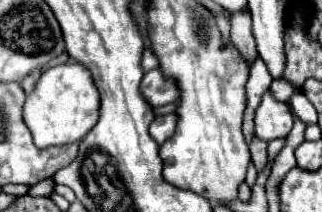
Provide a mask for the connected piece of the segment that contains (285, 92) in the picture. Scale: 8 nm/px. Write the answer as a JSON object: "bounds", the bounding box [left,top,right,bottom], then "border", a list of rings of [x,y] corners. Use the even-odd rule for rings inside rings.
{"bounds":[270,78,296,102],"border":[[[282,78],[282,80],[274,80],[274,82],[270,84],[270,92],[272,92],[272,96],[274,96],[276,100],[286,102],[286,100],[292,98],[292,94],[294,94],[296,90],[294,90],[294,86],[292,86],[290,82],[286,82],[286,80]]]}

